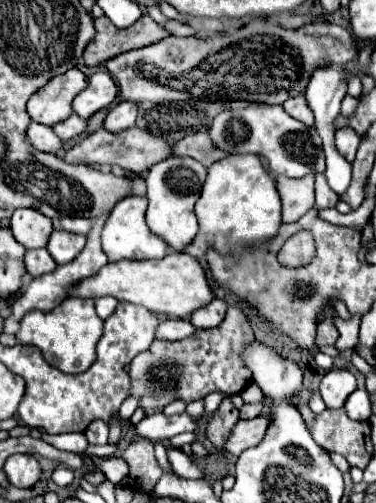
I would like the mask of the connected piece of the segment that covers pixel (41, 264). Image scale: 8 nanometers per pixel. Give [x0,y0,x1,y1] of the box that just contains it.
[24,249,56,277]

